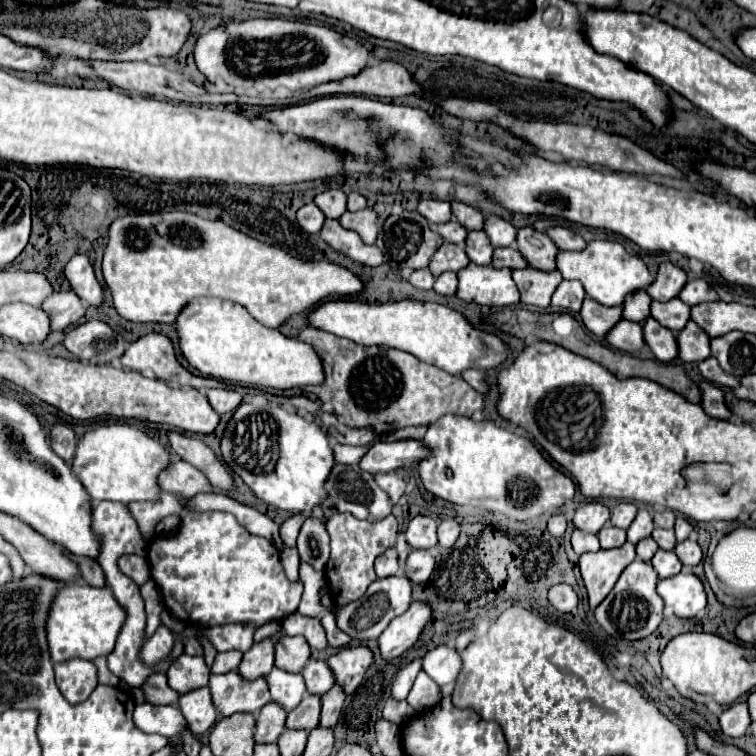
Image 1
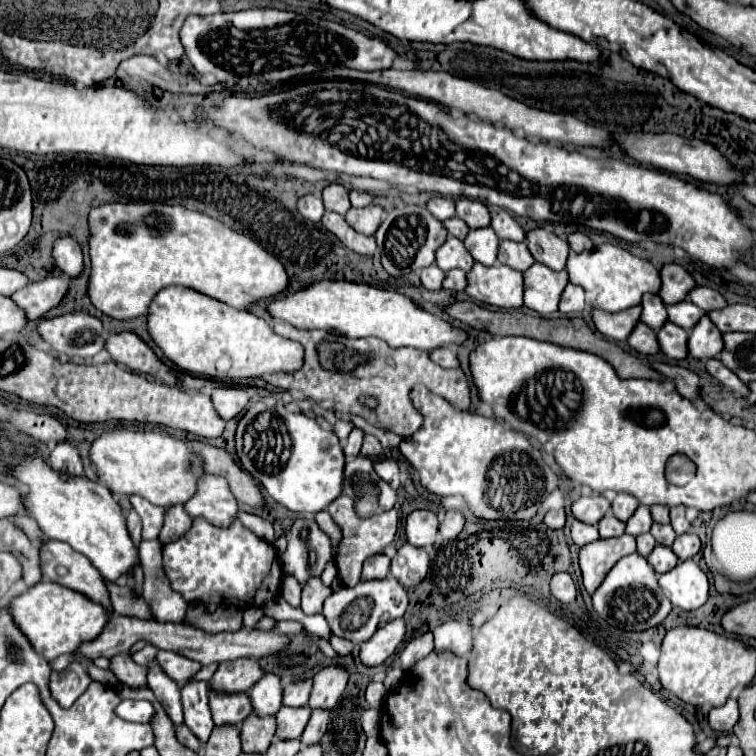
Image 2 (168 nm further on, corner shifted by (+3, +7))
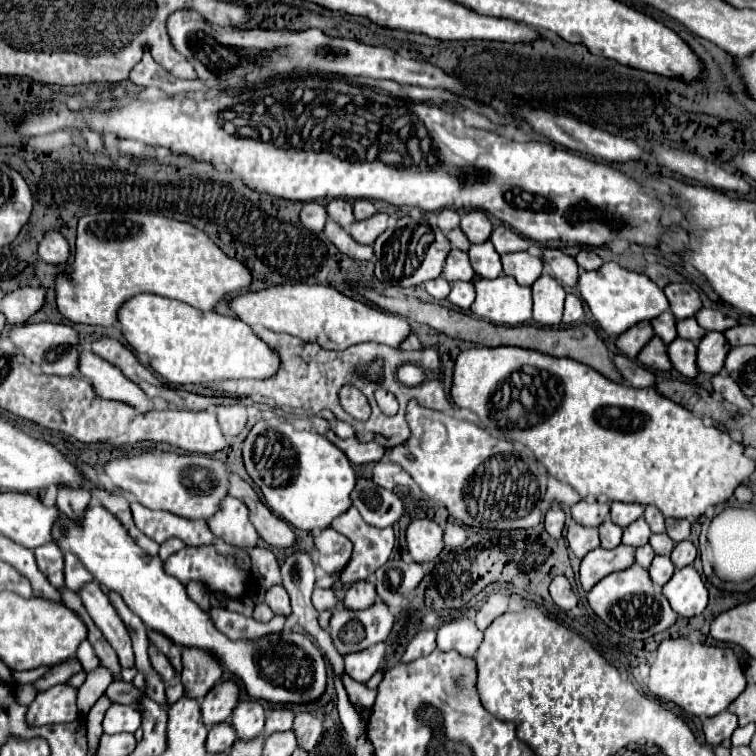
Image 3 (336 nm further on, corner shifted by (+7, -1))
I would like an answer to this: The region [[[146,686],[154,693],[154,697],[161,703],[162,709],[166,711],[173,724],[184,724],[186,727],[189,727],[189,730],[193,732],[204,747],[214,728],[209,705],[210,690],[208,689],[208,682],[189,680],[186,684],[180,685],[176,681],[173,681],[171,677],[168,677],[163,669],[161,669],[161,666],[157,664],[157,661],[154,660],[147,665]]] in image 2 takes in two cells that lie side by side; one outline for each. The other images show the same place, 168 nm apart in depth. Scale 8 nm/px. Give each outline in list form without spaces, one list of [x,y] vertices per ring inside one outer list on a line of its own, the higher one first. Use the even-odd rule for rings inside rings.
[[[156,660],[147,665],[146,686],[154,693],[154,697],[161,703],[162,709],[166,711],[173,724],[184,724],[180,697],[181,685],[168,677]]]
[[[189,680],[181,685],[180,697],[184,725],[189,727],[204,747],[213,732],[214,723],[209,705],[208,682]]]

